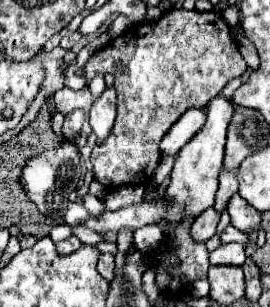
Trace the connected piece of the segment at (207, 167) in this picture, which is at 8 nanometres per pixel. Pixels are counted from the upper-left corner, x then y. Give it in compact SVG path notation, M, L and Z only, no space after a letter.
M222 93L216 95L206 107L206 123L202 125L200 133L196 133L196 137L190 139L180 149L168 181L168 197L174 199L174 209L168 213L164 223L168 223L170 227L182 221L192 221L196 215L200 215L214 203L214 193L218 189L218 173L224 167L224 141L228 135L232 113L234 113L232 99L224 97Z

